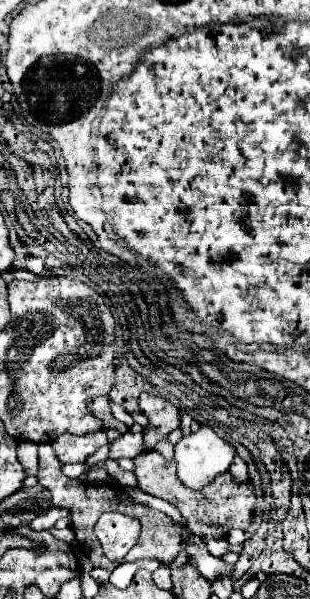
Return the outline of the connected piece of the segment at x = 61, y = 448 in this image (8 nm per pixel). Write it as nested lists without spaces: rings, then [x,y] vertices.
[[[105,431],[89,435],[59,435],[51,441],[51,447],[61,463],[85,463],[85,459],[103,445],[107,445]]]

